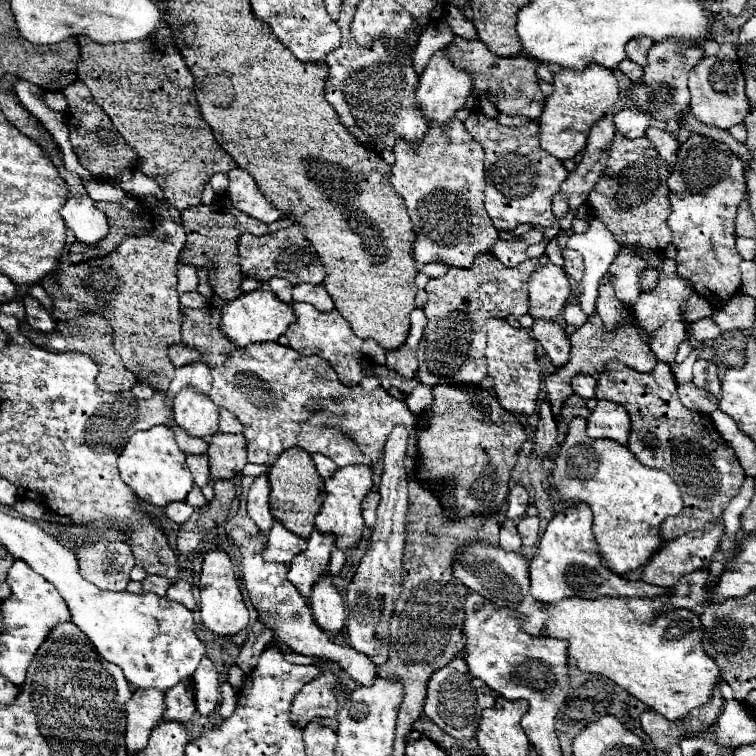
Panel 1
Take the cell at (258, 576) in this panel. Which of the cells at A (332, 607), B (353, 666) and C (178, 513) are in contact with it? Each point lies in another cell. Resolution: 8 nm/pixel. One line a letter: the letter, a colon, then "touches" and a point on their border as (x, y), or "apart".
A: touches (314, 621)
B: touches (329, 648)
C: apart

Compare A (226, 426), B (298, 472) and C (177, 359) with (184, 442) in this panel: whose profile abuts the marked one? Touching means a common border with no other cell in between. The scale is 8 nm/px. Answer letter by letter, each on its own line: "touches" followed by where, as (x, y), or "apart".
A: apart
B: apart
C: apart

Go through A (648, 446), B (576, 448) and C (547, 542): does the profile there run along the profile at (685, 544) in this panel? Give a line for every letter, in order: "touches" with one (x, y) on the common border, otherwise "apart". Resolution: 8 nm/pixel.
A: touches (693, 530)
B: touches (654, 553)
C: touches (653, 584)

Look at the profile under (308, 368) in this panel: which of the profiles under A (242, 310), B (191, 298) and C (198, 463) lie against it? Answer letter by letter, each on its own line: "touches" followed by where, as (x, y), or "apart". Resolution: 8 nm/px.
A: touches (232, 342)
B: touches (196, 308)
C: apart

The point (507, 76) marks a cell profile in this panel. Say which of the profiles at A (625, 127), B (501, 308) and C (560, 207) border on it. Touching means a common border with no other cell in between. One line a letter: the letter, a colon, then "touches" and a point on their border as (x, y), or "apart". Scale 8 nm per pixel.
A: apart
B: apart
C: apart

